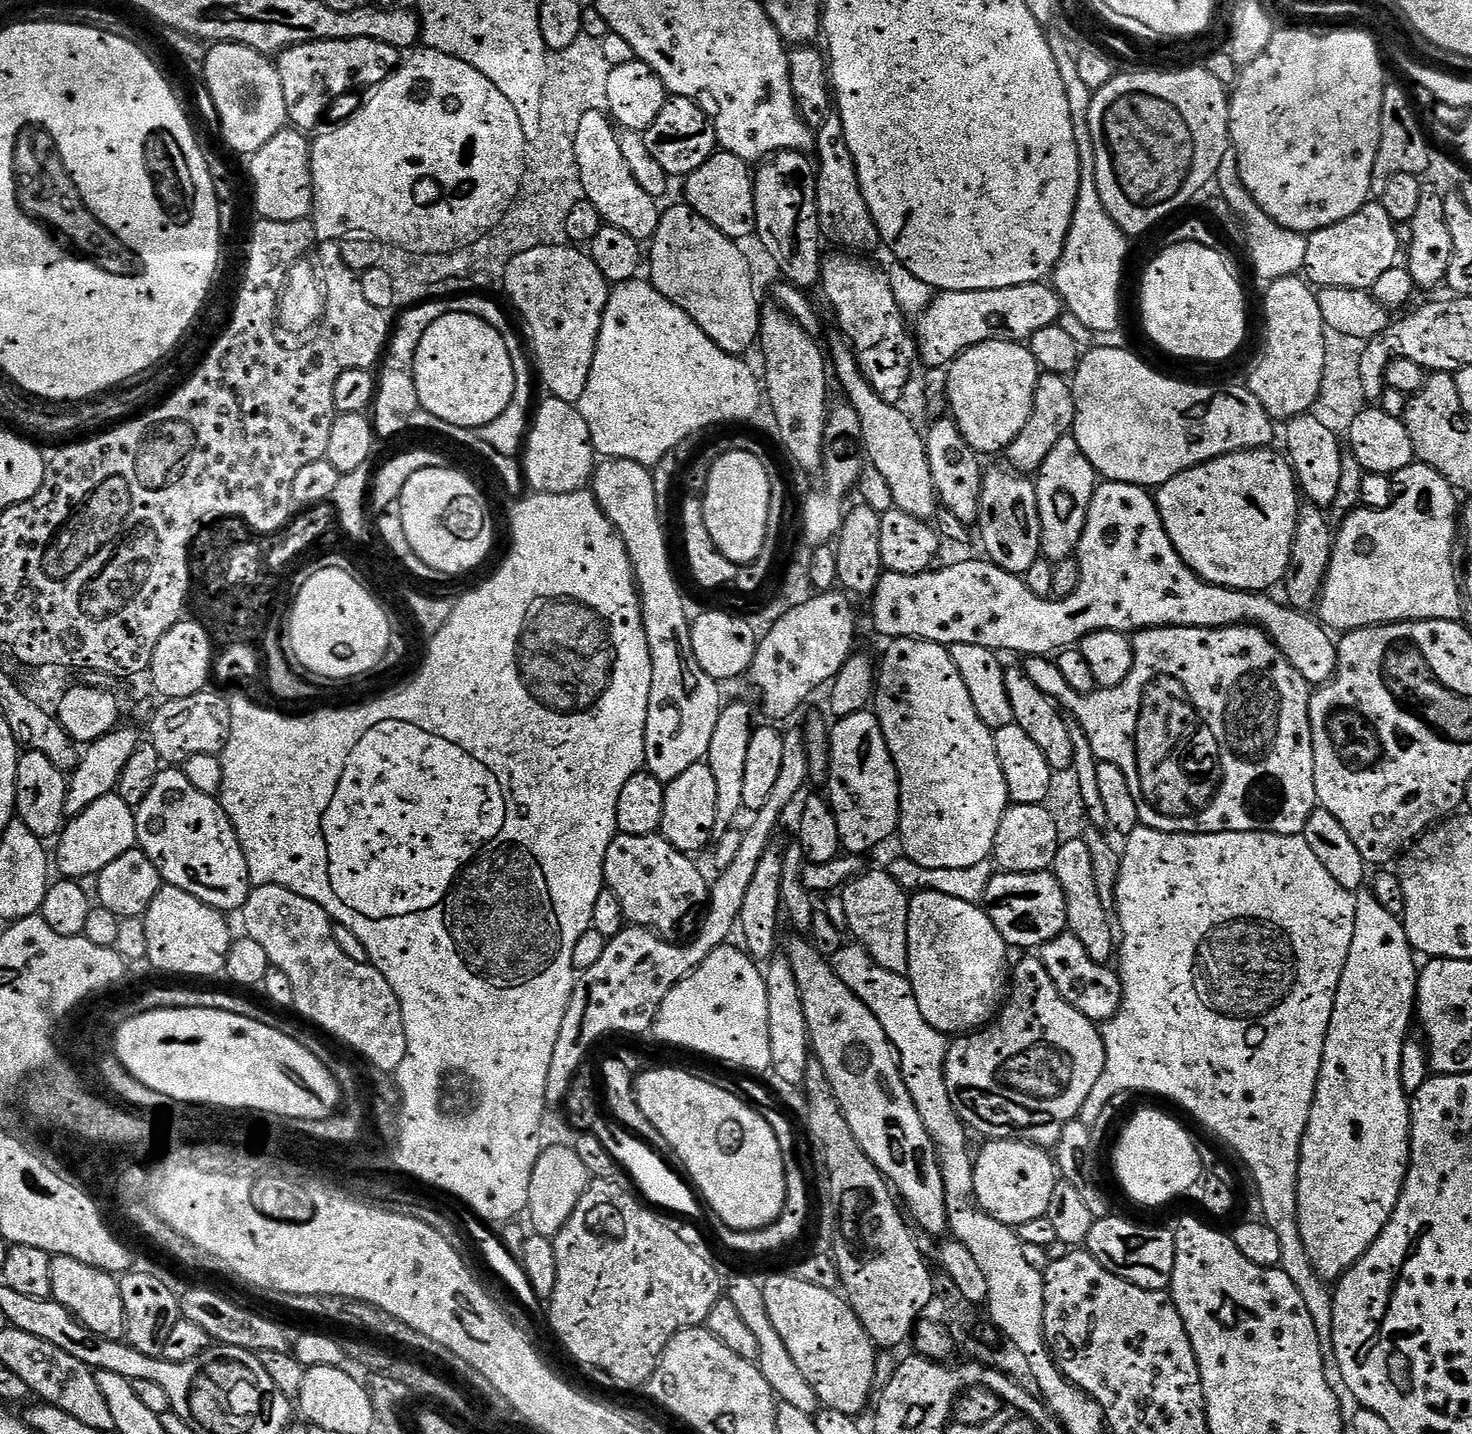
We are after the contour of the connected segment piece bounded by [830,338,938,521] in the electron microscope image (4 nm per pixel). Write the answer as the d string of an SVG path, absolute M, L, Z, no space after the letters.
M837 338L830 352L830 368L834 380L844 391L843 399L858 414L862 452L867 463L882 474L889 486L895 511L905 512L919 520L931 521L935 517L938 501L927 464L927 446L921 429L910 426L910 421L896 408L888 404L859 370L856 354L847 340Z

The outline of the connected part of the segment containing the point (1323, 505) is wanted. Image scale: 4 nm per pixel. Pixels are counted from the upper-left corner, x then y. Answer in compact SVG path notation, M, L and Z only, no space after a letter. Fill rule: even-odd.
M1311 414L1293 416L1287 421L1284 432L1283 451L1296 474L1296 482L1303 499L1310 504L1317 504L1321 510L1331 509L1338 494L1338 481L1342 474L1342 440L1337 433L1326 430L1318 418Z

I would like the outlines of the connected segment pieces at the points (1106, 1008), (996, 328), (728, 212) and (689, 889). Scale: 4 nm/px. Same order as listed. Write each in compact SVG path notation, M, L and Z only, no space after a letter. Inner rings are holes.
M1067 930L1052 939L1044 941L1038 949L1038 955L1042 966L1050 974L1054 986L1058 988L1058 994L1074 1010L1078 1010L1082 1015L1093 1022L1103 1022L1111 1019L1116 1008L1120 1005L1120 977L1115 971L1111 972L1108 964L1099 964L1086 954L1086 948L1074 934Z
M1041 282L1038 284L1023 284L1022 286L1006 286L1002 290L970 290L969 292L940 292L933 295L932 300L915 317L914 340L918 345L920 356L927 367L942 367L951 365L956 359L976 344L987 340L1014 340L1017 342L1027 341L1038 330L1046 330L1046 326L1057 323L1062 316L1062 301L1051 283Z
M718 150L698 170L684 180L683 203L688 204L710 226L714 226L731 240L738 240L756 231L756 207L754 206L754 172L749 161L729 152Z
M617 834L612 837L610 846L606 850L606 856L604 858L604 882L607 888L607 891L612 892L614 898L617 899L618 906L621 907L621 912L624 915L625 921L629 925L638 927L638 928L649 928L650 931L657 933L665 938L672 938L676 931L685 924L689 930L695 929L697 927L698 921L702 916L701 905L707 901L708 894L710 891L710 880L707 880L706 877L700 873L700 868L695 864L693 857L691 855L680 852L674 846L670 846L670 842L666 842L663 836L659 834L653 834L650 836L625 836L623 834Z

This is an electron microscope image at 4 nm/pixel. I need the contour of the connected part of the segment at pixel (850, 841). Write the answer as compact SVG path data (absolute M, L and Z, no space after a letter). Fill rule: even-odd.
M863 710L841 716L830 728L828 758L830 776L840 784L832 784L826 791L826 799L832 805L832 813L838 826L840 846L848 854L865 854L871 848L879 846L883 840L897 835L900 823L900 780L896 776L896 764L892 761L890 750L886 746L886 738L882 734L880 724L876 721L875 711Z

